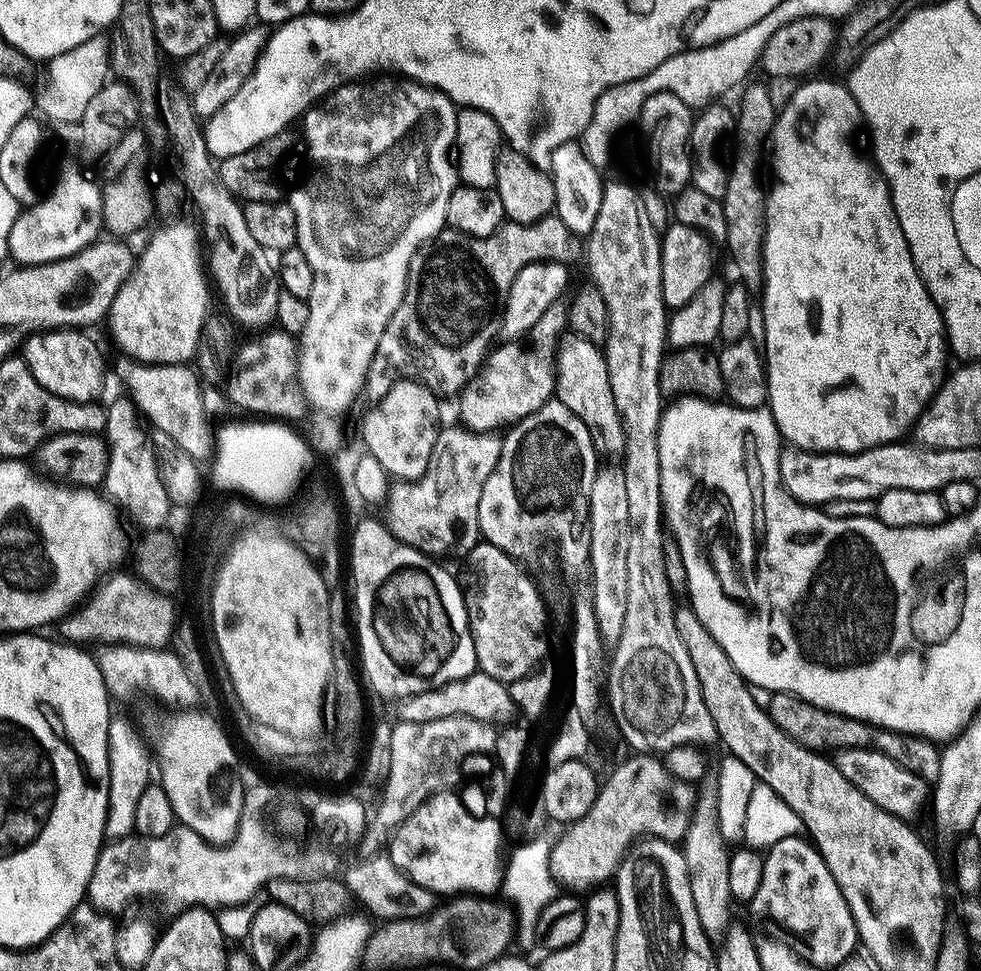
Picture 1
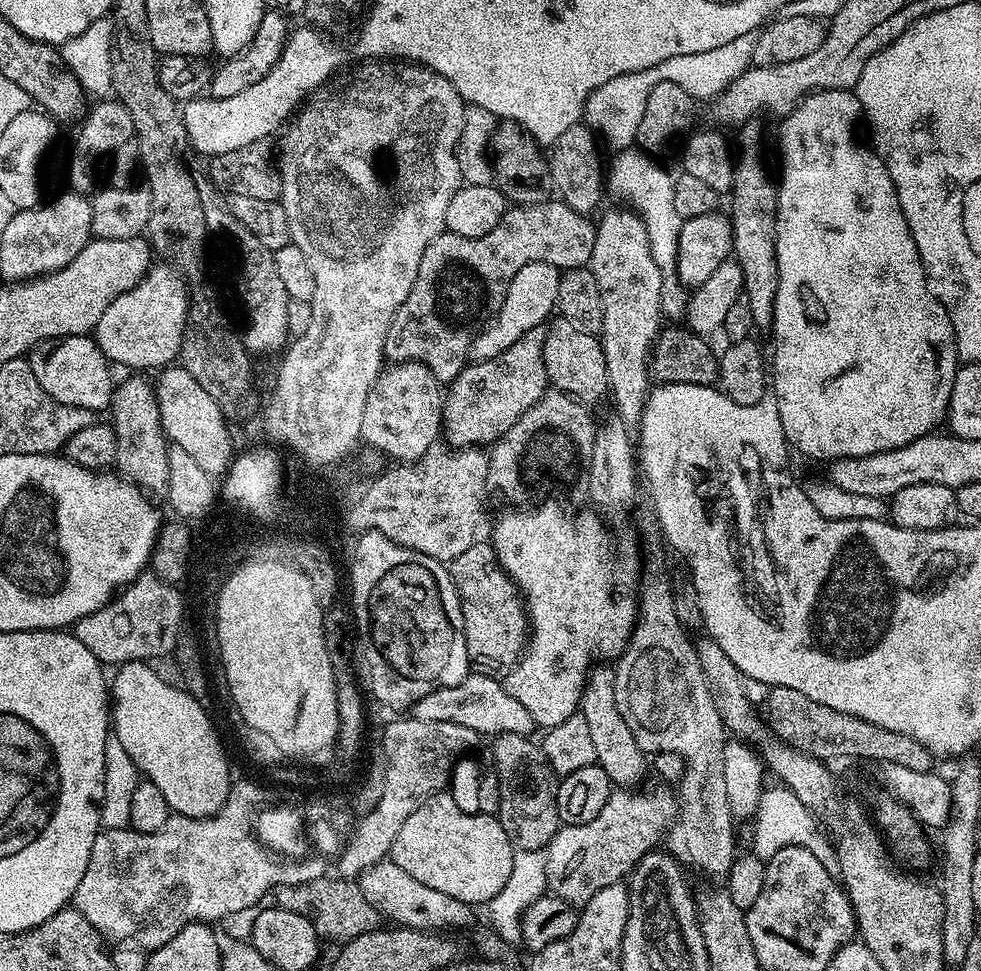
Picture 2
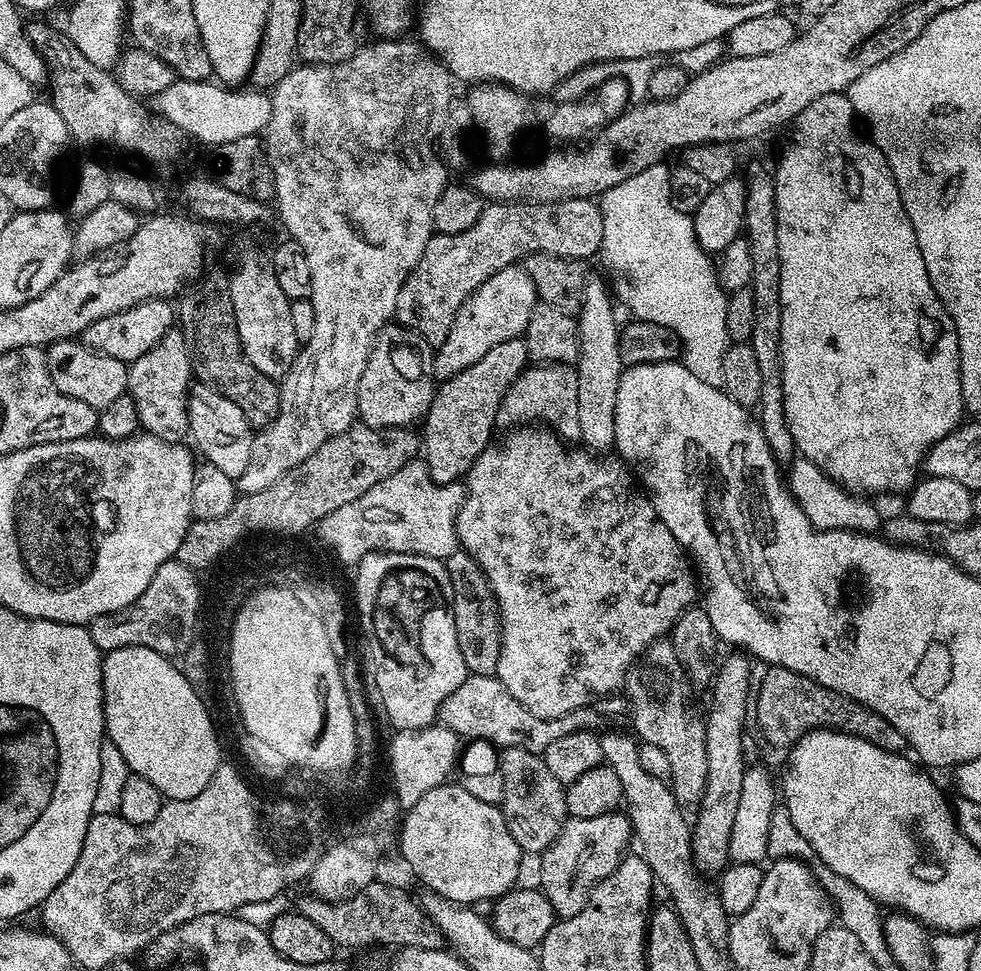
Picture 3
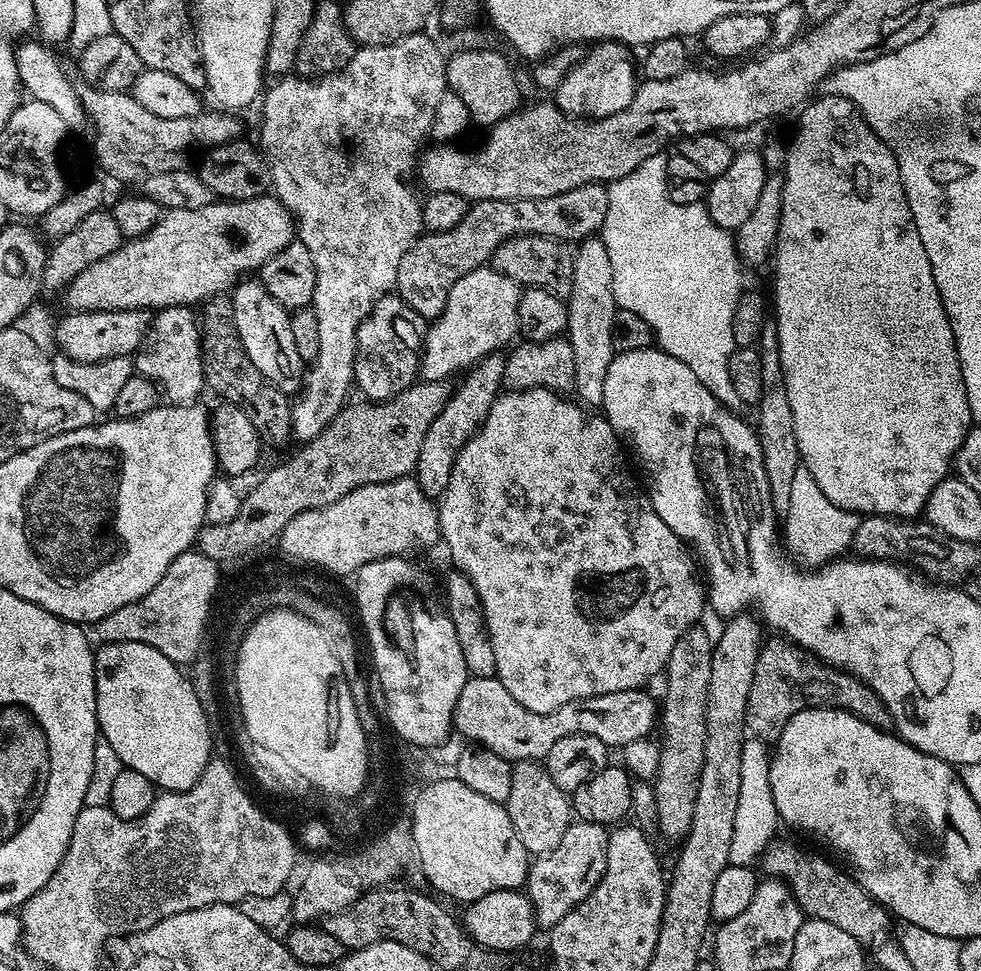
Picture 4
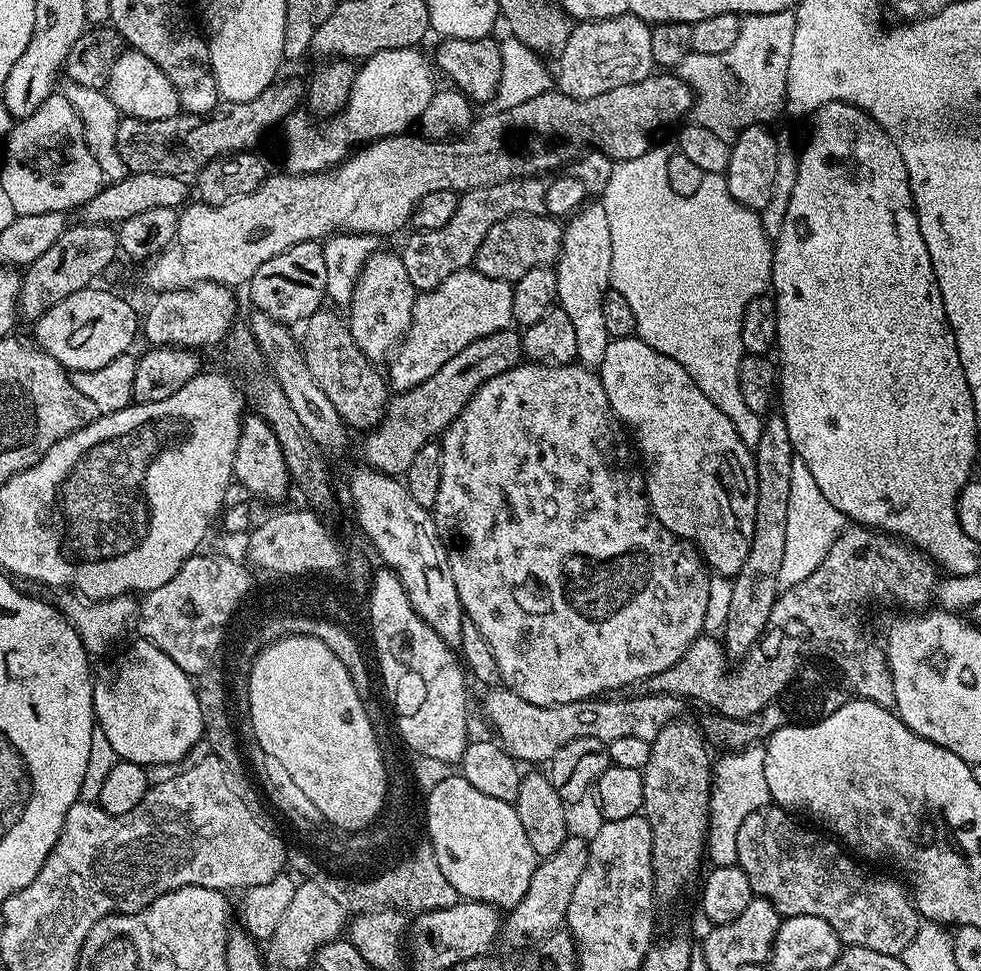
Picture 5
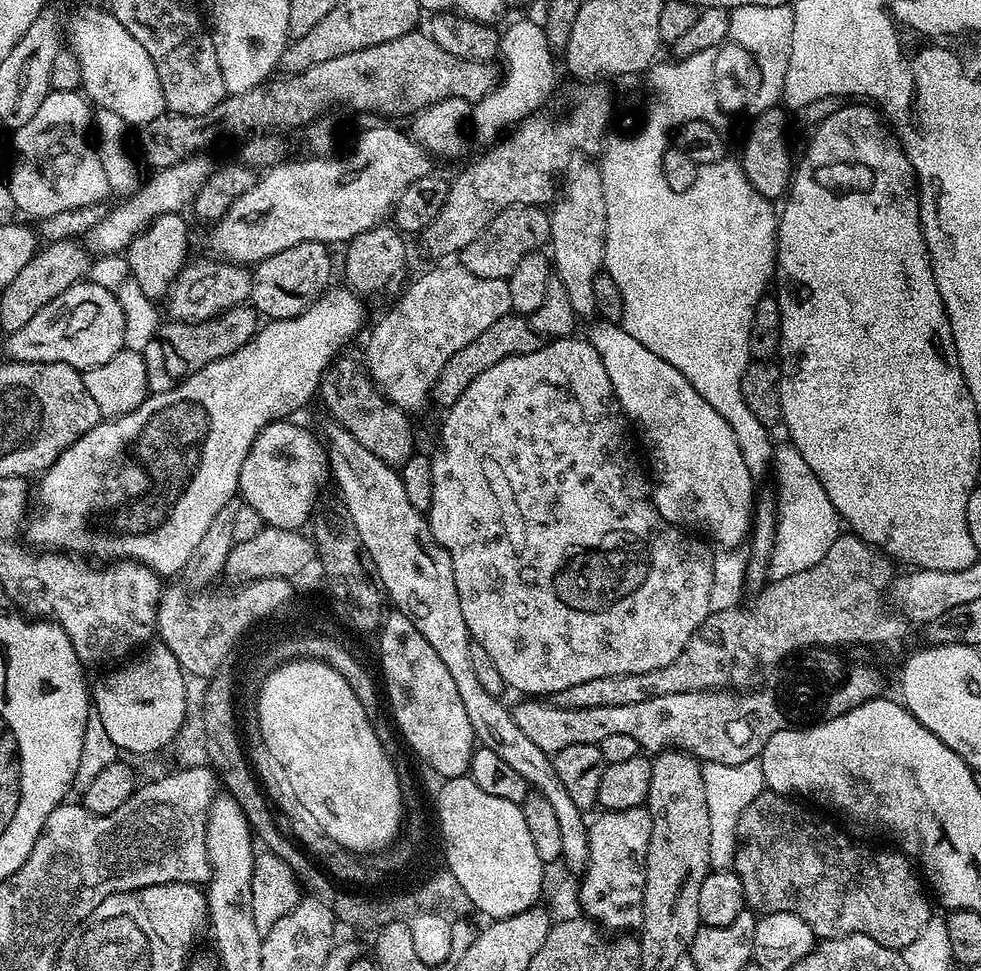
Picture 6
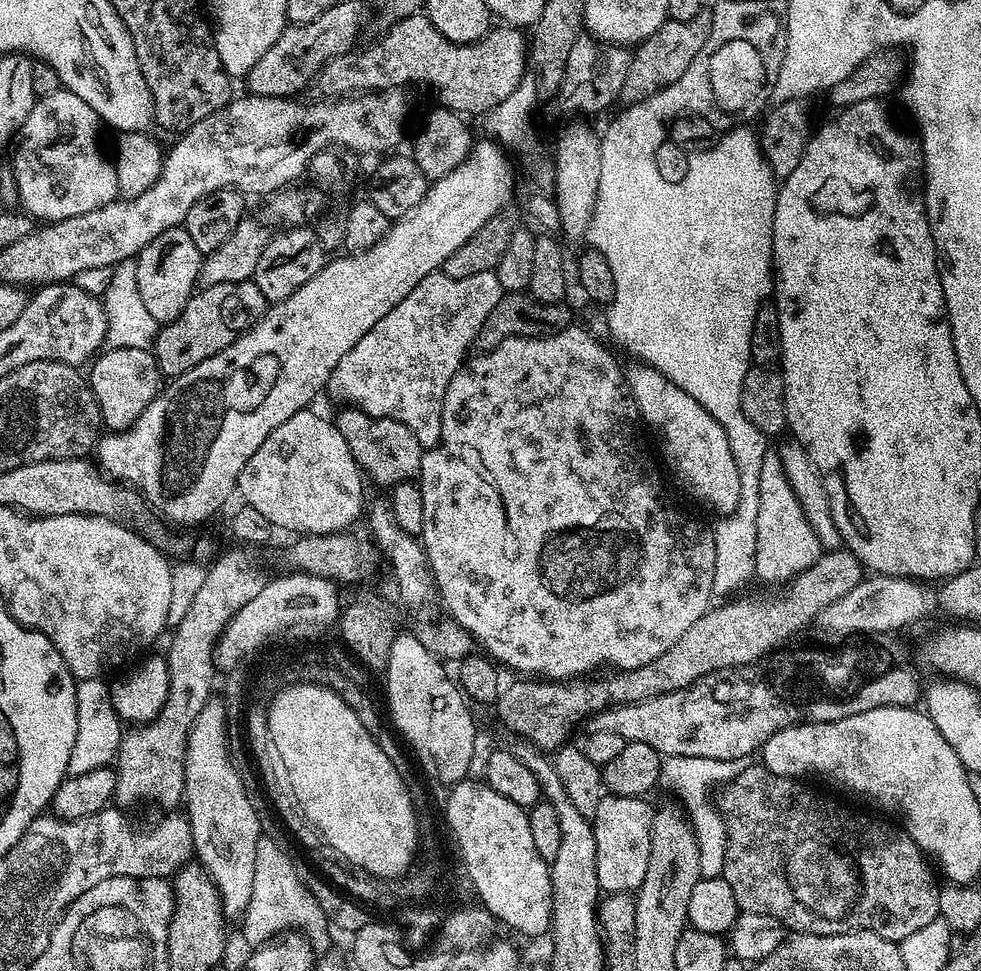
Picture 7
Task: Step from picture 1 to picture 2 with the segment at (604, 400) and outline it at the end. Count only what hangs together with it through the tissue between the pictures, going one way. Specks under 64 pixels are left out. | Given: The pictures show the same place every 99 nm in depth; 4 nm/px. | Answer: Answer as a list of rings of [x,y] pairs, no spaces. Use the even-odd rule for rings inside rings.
[[[552,318],[547,321],[542,358],[548,383],[555,391],[565,392],[585,406],[593,406],[609,395],[603,343],[596,336],[582,334],[582,330],[577,330],[569,320]]]

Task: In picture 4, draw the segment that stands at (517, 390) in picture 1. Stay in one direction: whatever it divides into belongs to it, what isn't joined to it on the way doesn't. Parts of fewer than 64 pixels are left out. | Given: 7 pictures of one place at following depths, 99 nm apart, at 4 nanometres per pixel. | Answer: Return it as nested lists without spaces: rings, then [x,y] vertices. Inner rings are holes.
[[[493,354],[484,357],[463,377],[464,381],[455,387],[448,397],[446,406],[430,422],[430,430],[426,430],[426,438],[422,438],[422,450],[418,454],[414,478],[420,483],[420,489],[428,496],[440,498],[450,482],[451,471],[454,470],[455,460],[459,452],[475,433],[486,422],[491,406],[502,392],[504,384],[505,357]]]

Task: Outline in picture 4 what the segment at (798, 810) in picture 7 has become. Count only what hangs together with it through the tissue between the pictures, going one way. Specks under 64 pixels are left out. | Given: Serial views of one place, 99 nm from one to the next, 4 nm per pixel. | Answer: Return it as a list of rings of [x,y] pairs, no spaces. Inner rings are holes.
[[[772,842],[762,855],[765,873],[784,881],[792,890],[793,896],[800,903],[800,908],[809,917],[825,920],[838,930],[855,936],[865,949],[872,950],[877,946],[889,943],[888,931],[894,925],[888,909],[873,900],[871,894],[860,885],[847,871],[835,868],[824,856],[815,856],[812,852],[799,852],[792,844]],[[848,876],[849,877],[848,877]],[[873,947],[873,948],[872,948]]]

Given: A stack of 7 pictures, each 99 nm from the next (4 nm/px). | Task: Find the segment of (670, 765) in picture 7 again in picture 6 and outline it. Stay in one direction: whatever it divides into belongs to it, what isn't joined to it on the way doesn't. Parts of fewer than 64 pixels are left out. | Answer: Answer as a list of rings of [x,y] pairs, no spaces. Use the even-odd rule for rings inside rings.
[[[759,757],[740,764],[706,762],[702,766],[703,786],[706,788],[707,810],[710,812],[710,862],[713,871],[727,871],[735,865],[739,844],[737,826],[746,806],[765,789]]]

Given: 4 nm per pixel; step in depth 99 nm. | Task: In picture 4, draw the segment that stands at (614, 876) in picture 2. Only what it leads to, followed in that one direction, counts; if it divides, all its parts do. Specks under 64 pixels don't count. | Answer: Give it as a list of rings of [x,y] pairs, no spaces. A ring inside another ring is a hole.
[[[574,822],[562,834],[562,842],[554,850],[544,853],[543,856],[535,857],[531,861],[528,878],[526,881],[526,895],[532,903],[534,919],[541,929],[551,928],[561,920],[570,910],[577,908],[586,897],[598,886],[602,874],[606,870],[606,850],[608,849],[609,829],[602,824],[591,822]]]

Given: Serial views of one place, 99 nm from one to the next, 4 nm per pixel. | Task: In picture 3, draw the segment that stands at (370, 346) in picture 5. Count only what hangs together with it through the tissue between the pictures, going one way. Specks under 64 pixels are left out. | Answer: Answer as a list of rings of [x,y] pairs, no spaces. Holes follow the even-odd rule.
[[[392,322],[376,333],[372,354],[362,370],[356,395],[359,419],[371,428],[407,428],[423,421],[436,395],[437,377],[434,375],[434,356],[431,351],[416,349],[415,331]]]

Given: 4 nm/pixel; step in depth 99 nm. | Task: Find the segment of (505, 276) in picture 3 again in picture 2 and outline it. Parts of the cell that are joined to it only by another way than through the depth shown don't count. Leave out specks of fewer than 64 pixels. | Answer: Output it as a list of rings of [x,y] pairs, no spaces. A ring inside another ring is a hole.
[[[530,262],[530,266],[522,266],[522,270],[518,270],[518,274],[514,274],[508,284],[500,311],[472,339],[471,359],[478,361],[494,358],[502,354],[502,350],[514,346],[514,342],[518,342],[526,330],[541,327],[553,315],[561,275],[561,269],[542,262]]]

